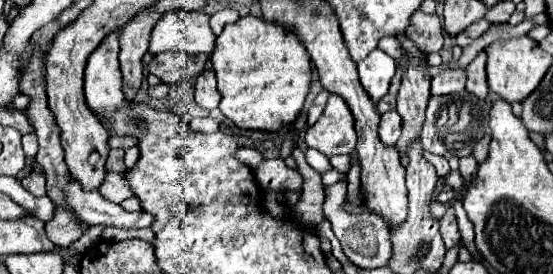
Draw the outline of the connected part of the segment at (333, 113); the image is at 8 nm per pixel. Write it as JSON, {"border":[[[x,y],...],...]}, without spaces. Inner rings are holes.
{"border":[[[334,93],[328,97],[322,117],[306,131],[306,145],[318,149],[326,157],[348,155],[354,151],[354,115],[342,97]]]}

